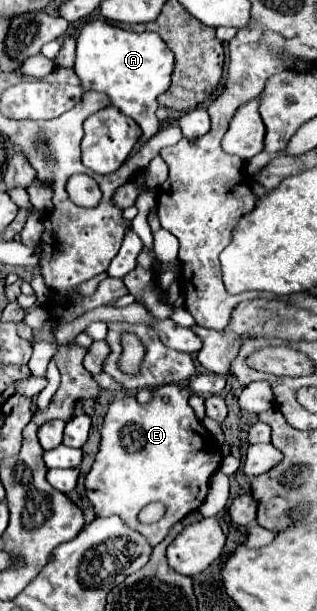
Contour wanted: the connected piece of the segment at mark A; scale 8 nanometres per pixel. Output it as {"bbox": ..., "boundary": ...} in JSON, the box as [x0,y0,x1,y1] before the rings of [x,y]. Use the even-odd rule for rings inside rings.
{"bbox":[74,20,174,150],"boundary":[[[92,20],[84,24],[76,40],[76,64],[74,72],[82,82],[82,88],[92,88],[110,96],[112,106],[130,116],[140,128],[142,136],[134,150],[138,150],[160,128],[156,118],[158,96],[168,90],[170,74],[174,70],[174,54],[164,40],[154,32],[126,32],[106,20]]]}

